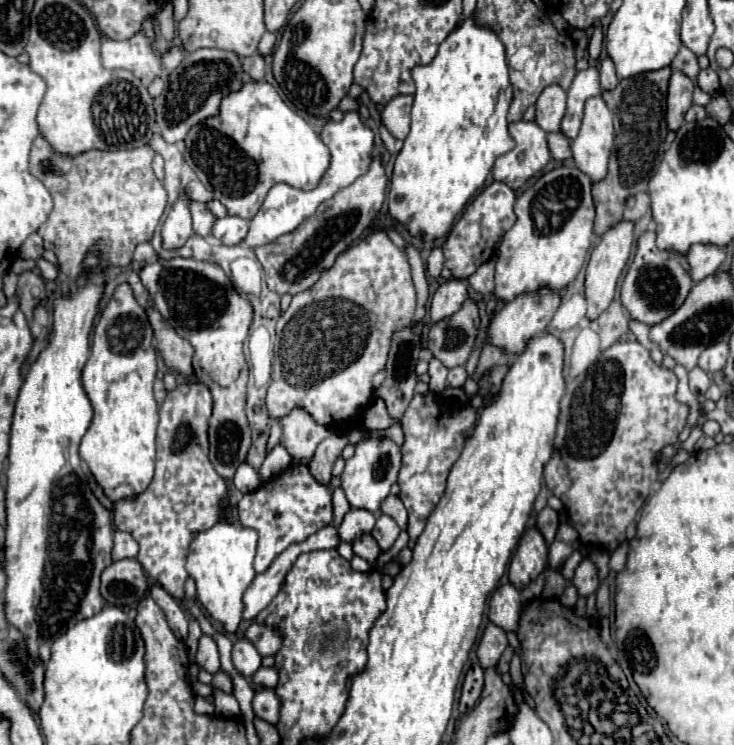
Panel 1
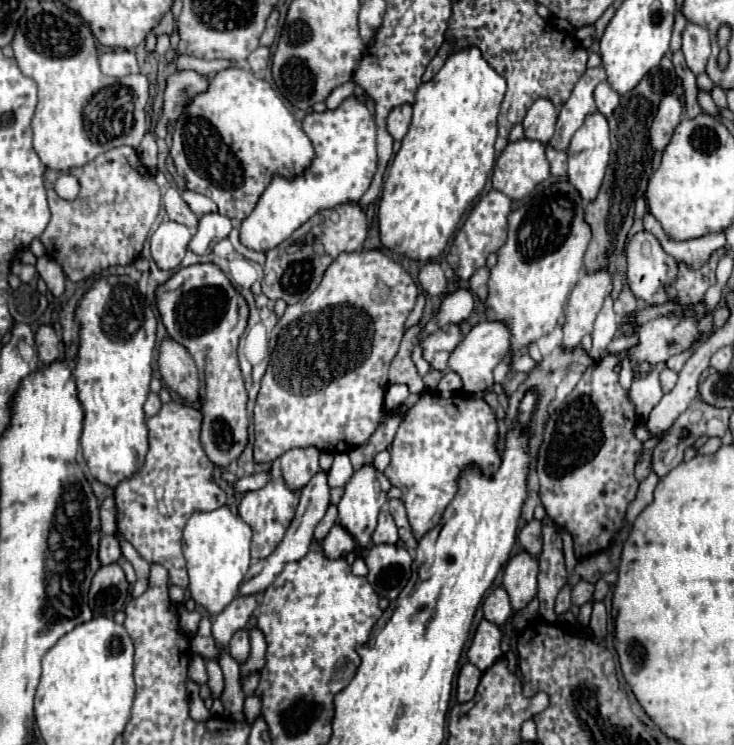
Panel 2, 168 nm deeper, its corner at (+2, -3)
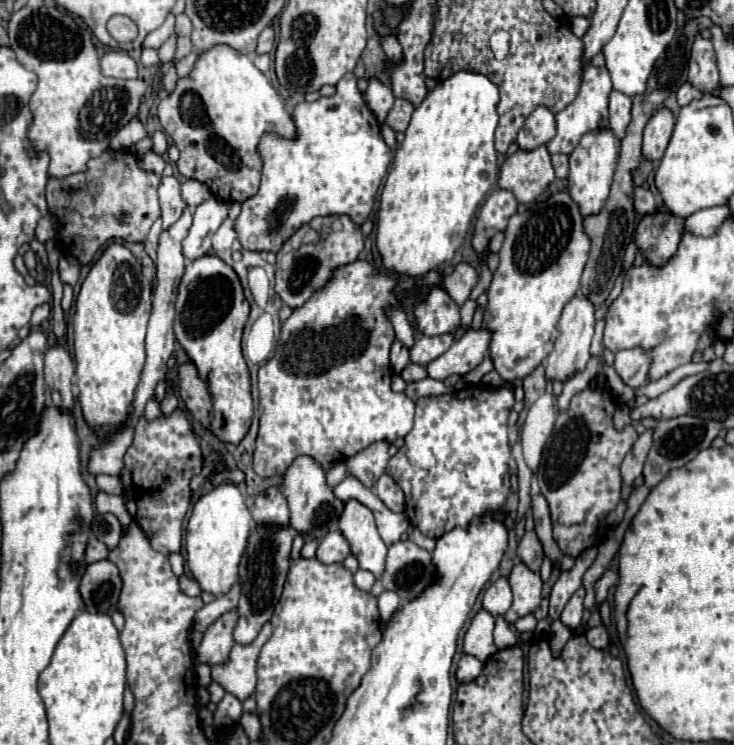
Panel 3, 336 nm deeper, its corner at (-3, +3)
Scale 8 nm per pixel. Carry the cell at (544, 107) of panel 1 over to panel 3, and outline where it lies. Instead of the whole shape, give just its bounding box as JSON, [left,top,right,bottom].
[517,107,557,151]

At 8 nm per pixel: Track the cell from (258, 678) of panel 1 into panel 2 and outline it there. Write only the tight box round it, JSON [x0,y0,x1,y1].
[244,695,260,723]

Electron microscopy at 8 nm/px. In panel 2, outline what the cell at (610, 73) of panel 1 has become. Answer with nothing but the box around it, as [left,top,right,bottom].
[594,81,620,117]

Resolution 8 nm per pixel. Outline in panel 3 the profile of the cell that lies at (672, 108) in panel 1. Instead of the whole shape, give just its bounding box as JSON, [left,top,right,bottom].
[643,109,675,161]

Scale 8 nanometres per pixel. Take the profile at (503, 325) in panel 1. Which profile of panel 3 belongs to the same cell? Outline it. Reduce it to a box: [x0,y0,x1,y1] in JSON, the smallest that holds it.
[425,329,491,381]

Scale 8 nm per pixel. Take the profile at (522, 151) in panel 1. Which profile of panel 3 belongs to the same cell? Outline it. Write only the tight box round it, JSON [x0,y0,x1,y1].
[499,147,555,203]

